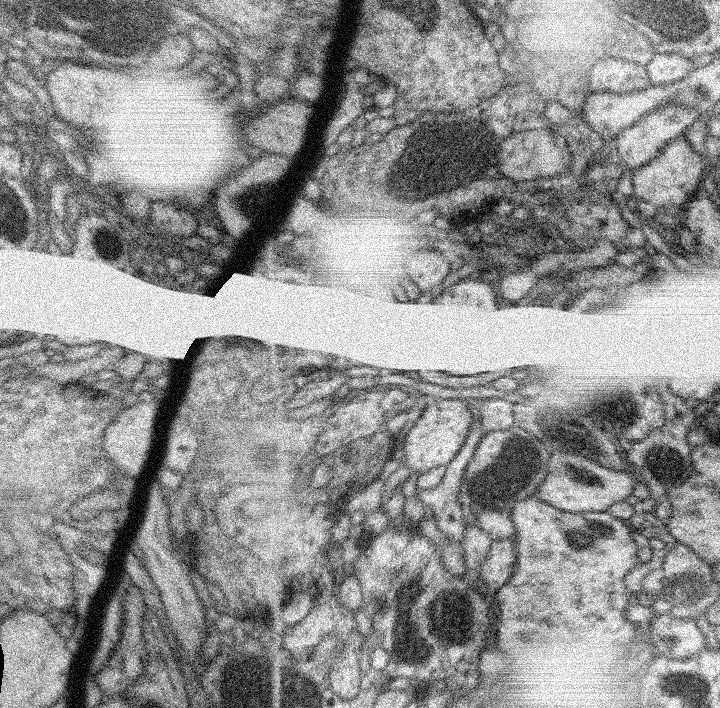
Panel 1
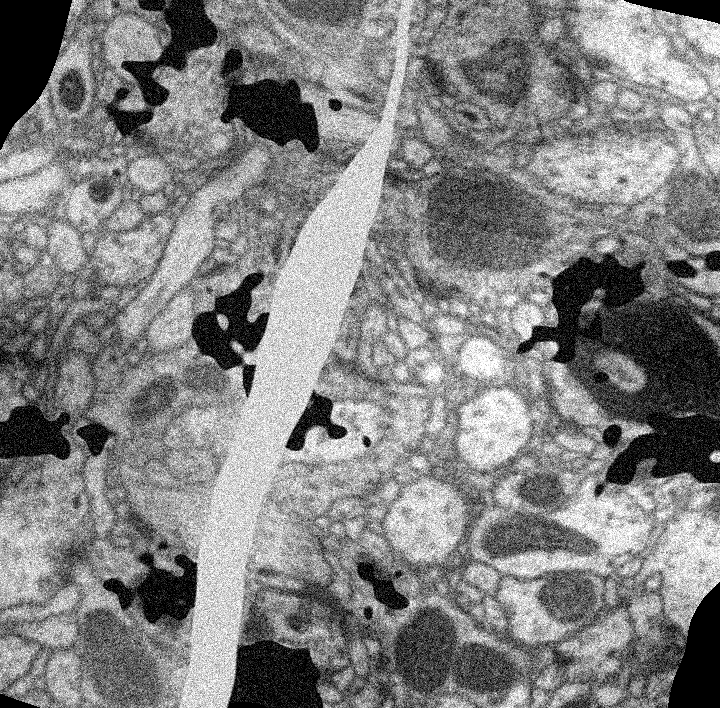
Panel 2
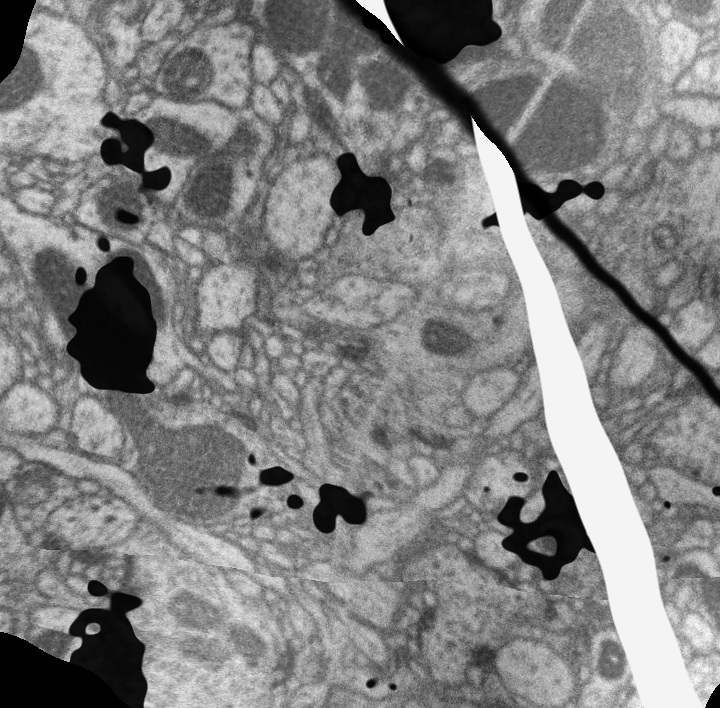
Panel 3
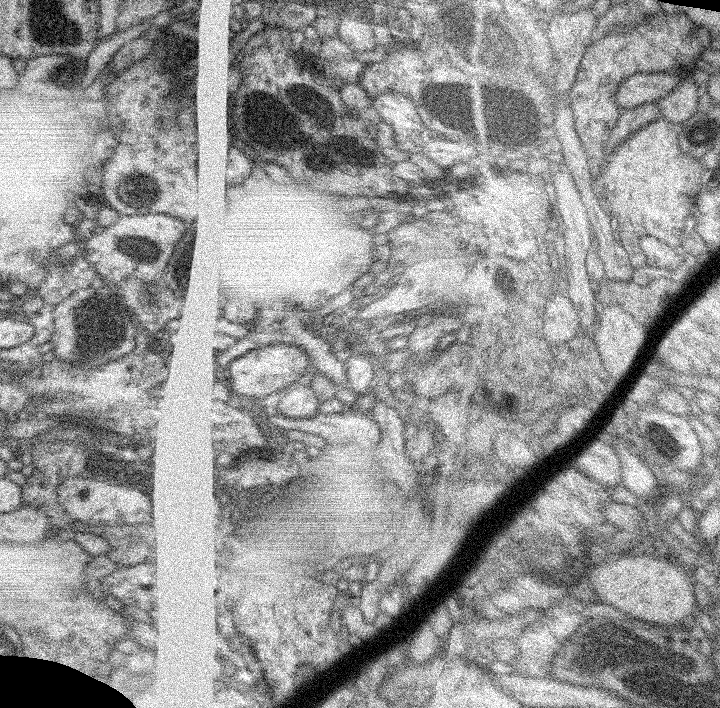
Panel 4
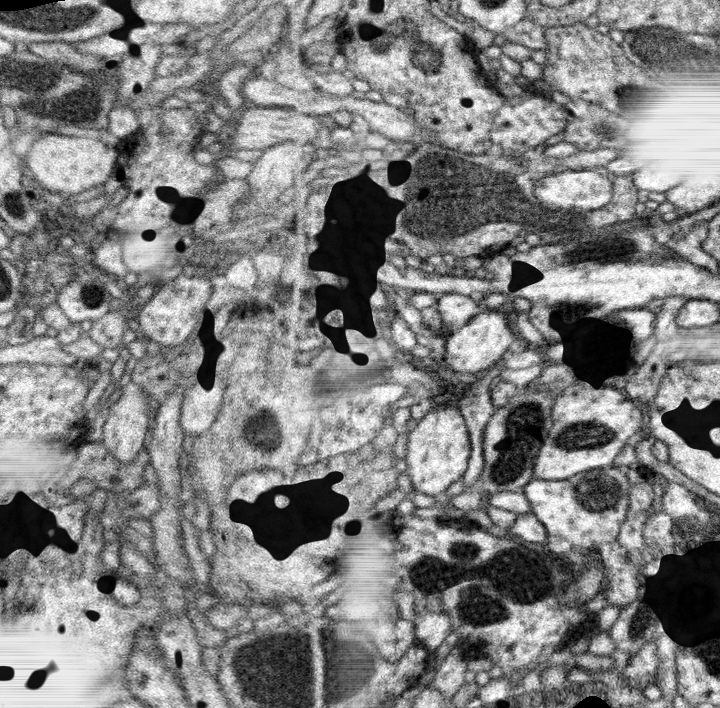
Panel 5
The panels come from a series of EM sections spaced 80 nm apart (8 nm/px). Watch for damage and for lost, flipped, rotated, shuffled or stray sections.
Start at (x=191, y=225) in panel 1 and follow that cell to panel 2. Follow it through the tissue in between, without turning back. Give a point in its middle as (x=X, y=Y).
(x=148, y=172)

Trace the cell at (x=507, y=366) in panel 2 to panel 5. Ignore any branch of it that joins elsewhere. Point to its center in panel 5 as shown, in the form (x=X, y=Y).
(x=458, y=310)

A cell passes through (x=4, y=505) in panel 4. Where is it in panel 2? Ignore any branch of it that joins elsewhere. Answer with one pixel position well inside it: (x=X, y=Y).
(x=704, y=276)

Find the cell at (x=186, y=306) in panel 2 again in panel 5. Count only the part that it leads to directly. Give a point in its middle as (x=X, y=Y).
(x=198, y=407)

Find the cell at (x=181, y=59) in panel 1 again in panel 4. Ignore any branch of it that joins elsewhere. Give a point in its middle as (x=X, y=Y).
(x=538, y=642)

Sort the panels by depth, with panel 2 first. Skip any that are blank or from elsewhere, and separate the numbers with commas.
2, 3, 5, 4, 1

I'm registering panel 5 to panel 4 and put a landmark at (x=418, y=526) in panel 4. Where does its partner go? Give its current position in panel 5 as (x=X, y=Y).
(x=317, y=194)

